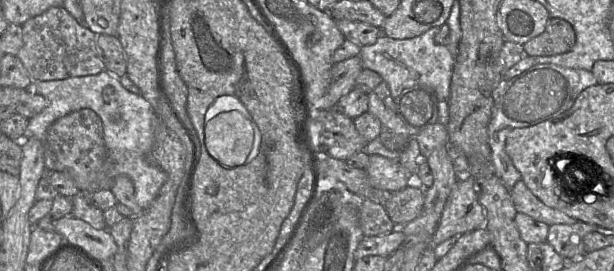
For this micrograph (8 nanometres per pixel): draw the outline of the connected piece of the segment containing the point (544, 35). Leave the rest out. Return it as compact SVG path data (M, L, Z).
M550 17L545 30L523 45L528 56L553 56L567 53L575 46L576 33L564 19Z

